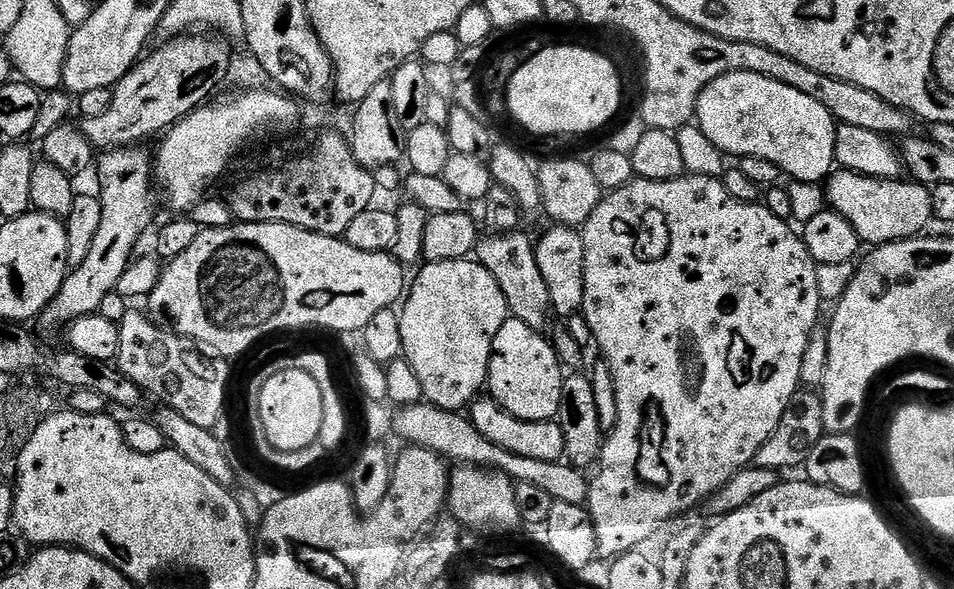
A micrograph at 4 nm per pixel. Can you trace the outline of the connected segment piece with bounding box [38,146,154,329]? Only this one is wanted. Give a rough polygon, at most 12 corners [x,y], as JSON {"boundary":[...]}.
{"boundary":[[99,157],[102,222],[39,323],[97,315],[152,224],[153,157]]}

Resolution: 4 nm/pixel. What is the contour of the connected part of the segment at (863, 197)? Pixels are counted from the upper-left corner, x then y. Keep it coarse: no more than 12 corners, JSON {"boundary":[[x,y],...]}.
{"boundary":[[843,170],[827,203],[865,245],[921,235],[929,185]]}

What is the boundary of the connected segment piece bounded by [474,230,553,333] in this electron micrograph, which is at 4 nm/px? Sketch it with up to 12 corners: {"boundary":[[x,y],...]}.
{"boundary":[[524,230],[477,239],[475,259],[511,319],[543,333],[553,315]]}

